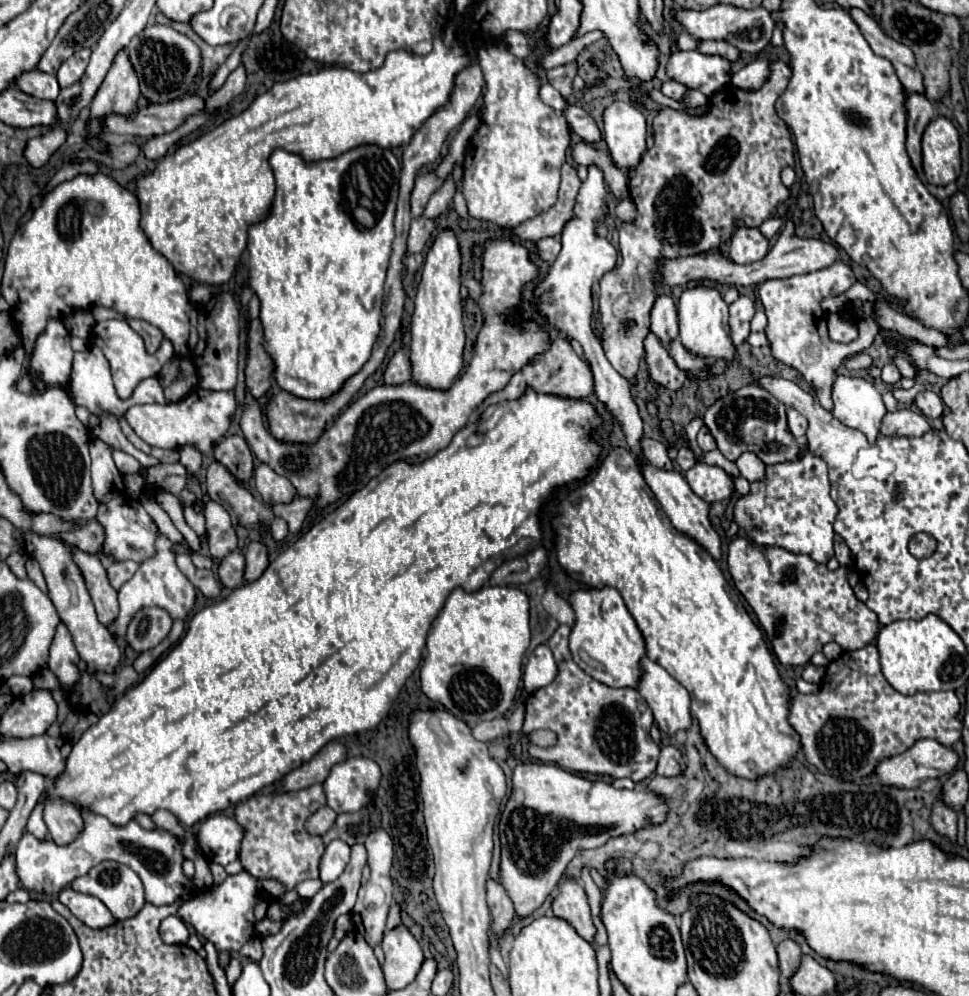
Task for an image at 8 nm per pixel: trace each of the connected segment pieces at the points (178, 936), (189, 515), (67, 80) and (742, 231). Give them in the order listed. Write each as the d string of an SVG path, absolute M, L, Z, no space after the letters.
M168 916L160 922L160 938L166 944L186 944L188 928L178 916Z
M184 506L184 520L198 536L206 534L206 520L198 506Z
M82 48L78 52L74 52L58 70L58 84L60 88L66 88L66 86L72 86L74 82L78 82L82 76L84 76L84 70L88 66L88 60L90 60L90 48Z
M736 222L736 232L730 240L730 260L736 264L752 264L766 256L768 240L760 234L758 228L746 228L742 222Z

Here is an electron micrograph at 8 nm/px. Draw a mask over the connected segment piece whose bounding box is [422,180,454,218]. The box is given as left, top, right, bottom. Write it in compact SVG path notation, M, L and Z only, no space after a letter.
M446 180L444 186L428 200L428 204L426 204L422 216L424 216L424 218L436 218L442 210L448 208L448 204L452 202L452 196L454 196L454 182Z

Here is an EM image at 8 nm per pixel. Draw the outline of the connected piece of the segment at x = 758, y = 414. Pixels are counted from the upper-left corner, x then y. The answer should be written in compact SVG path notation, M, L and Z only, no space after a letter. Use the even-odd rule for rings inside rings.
M748 384L736 392L728 392L726 396L718 398L704 414L704 422L710 428L712 436L718 442L718 450L726 460L736 460L738 454L746 450L754 450L764 464L770 462L786 462L794 460L800 454L800 444L796 438L786 430L786 406L778 402L772 394L766 394L766 390ZM756 428L764 428L764 438L754 438L752 432Z

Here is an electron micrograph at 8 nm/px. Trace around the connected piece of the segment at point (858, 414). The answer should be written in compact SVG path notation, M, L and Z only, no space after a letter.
M838 376L834 382L832 400L834 418L866 434L870 444L876 442L886 406L882 402L882 394L874 388L872 382L864 378Z

